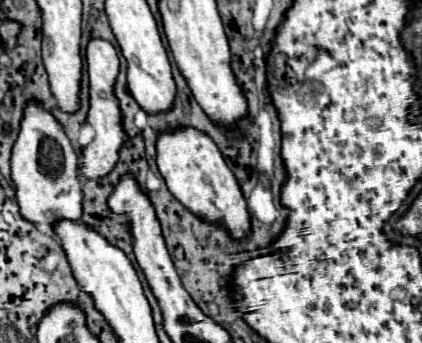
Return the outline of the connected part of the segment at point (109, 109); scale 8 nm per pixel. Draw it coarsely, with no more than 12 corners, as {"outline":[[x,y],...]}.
{"outline":[[91,38],[87,124],[95,138],[79,174],[103,178],[125,140],[113,82],[119,58],[111,42]]}

